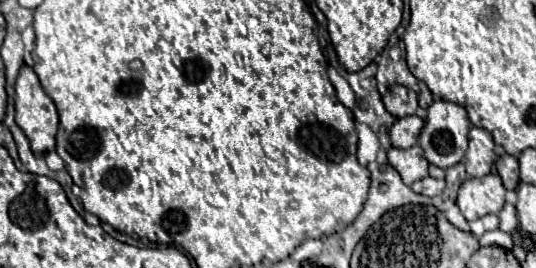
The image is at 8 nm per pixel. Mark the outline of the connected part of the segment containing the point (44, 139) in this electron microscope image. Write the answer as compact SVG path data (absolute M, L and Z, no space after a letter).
M22 65L16 79L16 123L30 139L34 153L56 147L58 113L54 101L44 93L38 75L30 65Z

